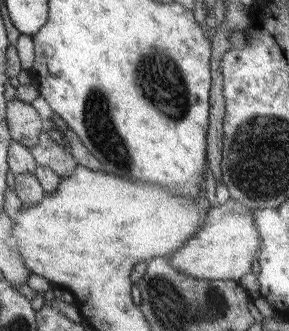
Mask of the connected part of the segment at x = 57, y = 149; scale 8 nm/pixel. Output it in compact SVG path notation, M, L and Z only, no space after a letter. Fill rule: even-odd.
M45 129L41 132L38 145L31 150L31 154L35 157L38 166L51 169L60 178L71 175L79 164L70 151L58 145Z

